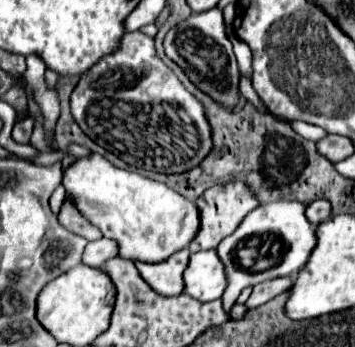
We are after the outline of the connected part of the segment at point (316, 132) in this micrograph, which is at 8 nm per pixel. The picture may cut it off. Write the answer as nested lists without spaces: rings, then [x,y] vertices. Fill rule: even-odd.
[[[281,119],[281,121],[289,123],[289,125],[293,127],[293,131],[297,131],[301,137],[305,137],[305,139],[309,139],[309,141],[317,142],[327,136],[326,131],[321,129],[321,127],[313,127],[313,125],[303,123],[303,121],[287,121],[287,119]]]

